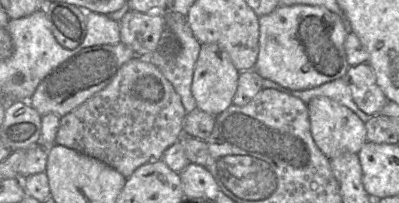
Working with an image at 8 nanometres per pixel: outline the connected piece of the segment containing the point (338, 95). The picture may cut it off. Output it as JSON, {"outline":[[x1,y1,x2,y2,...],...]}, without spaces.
{"outline":[[263,78,262,80,263,89,275,89,281,92,285,92,289,95,299,98,305,104,308,104,313,98,319,96,326,96,341,105,346,106,353,111,365,124,371,116,365,114,354,102,351,90,345,81,341,78,324,83,320,86,306,89,306,90,290,90,281,86,280,84,273,82,269,79]]}

